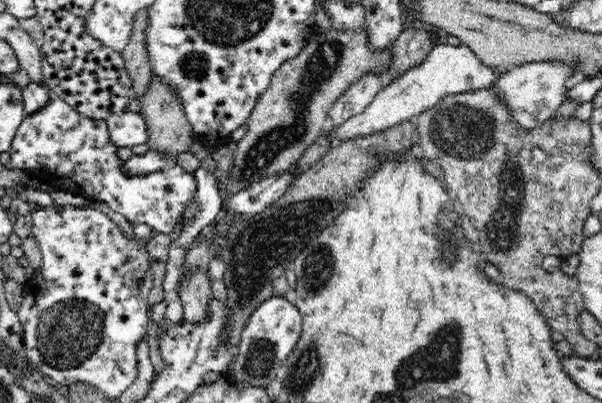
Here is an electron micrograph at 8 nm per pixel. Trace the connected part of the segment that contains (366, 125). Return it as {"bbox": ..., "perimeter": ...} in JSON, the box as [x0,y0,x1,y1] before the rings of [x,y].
{"bbox":[330,44,503,144],"perimeter":[[[449,44],[436,45],[423,61],[400,76],[391,77],[383,84],[383,89],[377,93],[373,102],[369,103],[359,115],[354,115],[336,126],[330,135],[334,144],[345,140],[355,139],[361,135],[373,135],[377,131],[383,131],[387,127],[393,127],[401,121],[406,121],[419,115],[441,102],[443,97],[475,90],[482,90],[492,86],[495,79],[499,79],[503,73],[483,64],[477,54],[465,44],[451,46]]]}

